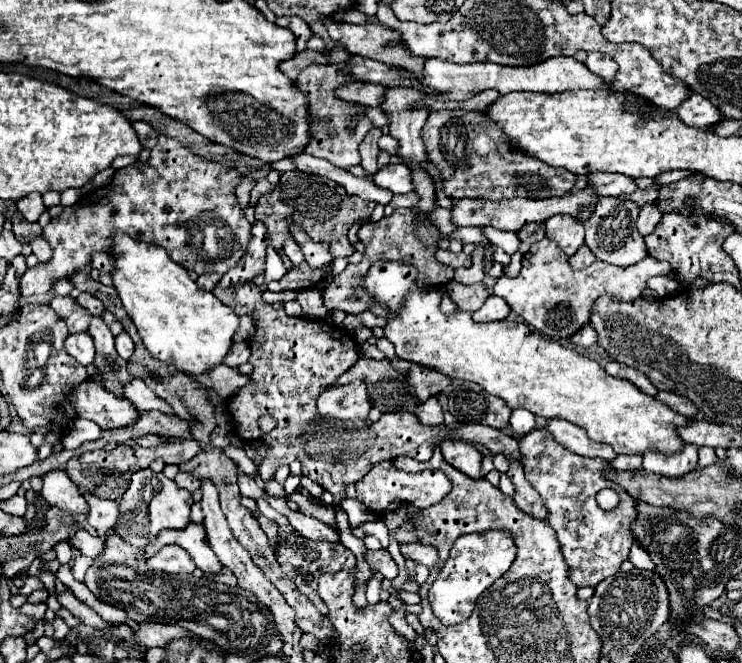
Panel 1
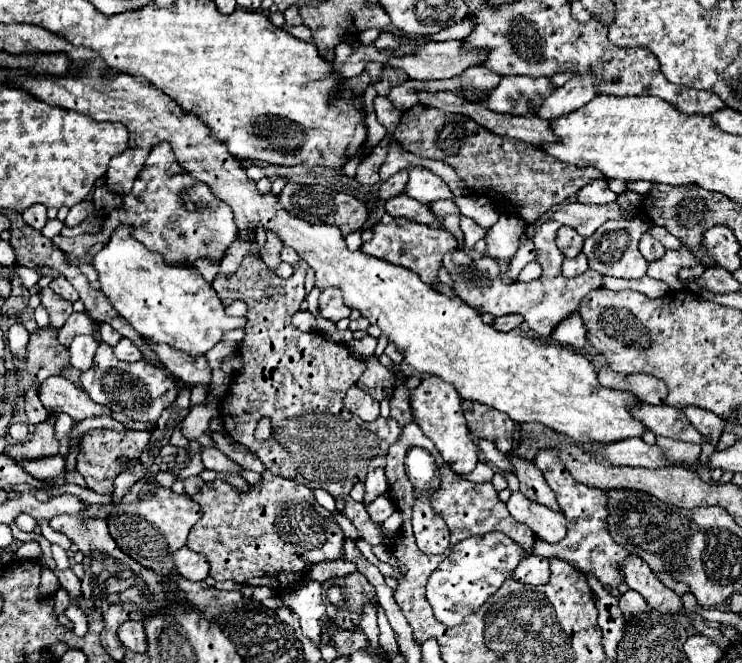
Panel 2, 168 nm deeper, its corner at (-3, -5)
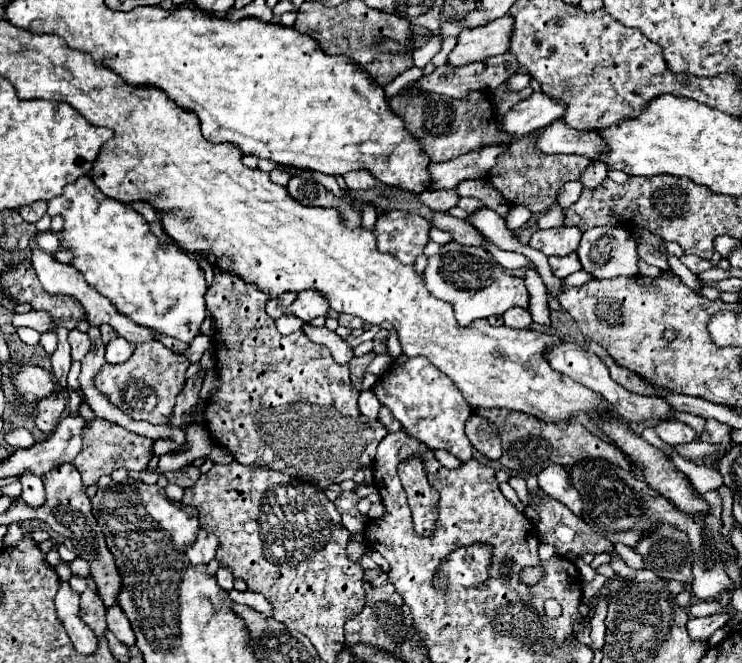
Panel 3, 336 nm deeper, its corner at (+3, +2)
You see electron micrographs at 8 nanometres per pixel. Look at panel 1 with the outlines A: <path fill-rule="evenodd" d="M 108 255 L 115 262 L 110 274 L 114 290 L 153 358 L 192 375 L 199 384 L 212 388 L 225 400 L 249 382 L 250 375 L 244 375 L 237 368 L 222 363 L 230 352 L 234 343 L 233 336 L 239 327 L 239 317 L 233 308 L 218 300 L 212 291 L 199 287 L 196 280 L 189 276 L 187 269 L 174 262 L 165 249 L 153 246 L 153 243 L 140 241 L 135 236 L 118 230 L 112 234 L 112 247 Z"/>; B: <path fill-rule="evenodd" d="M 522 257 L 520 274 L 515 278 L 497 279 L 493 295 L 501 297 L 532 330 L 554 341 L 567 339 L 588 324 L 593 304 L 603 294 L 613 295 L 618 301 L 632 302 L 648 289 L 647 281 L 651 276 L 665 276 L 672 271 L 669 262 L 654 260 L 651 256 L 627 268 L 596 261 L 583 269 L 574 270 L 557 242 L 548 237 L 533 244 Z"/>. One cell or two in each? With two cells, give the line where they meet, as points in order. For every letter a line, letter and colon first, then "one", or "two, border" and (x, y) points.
A: two, border (221, 363), (208, 370), (195, 377)
B: one

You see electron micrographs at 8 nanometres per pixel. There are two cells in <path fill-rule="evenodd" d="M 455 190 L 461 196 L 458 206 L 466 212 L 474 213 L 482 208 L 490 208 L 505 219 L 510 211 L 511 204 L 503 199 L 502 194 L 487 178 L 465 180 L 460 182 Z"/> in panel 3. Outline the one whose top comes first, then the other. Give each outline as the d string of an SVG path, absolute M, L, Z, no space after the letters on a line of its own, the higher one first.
M487 178L465 180L460 182L455 190L457 190L457 193L461 197L480 199L485 205L485 208L494 210L494 212L496 212L498 216L501 216L502 219L505 219L510 211L511 204L509 204L506 199L503 199L502 194L489 183Z
M460 197L458 202L459 208L465 210L466 212L474 213L482 208L485 208L485 205L480 201L480 199L473 197Z

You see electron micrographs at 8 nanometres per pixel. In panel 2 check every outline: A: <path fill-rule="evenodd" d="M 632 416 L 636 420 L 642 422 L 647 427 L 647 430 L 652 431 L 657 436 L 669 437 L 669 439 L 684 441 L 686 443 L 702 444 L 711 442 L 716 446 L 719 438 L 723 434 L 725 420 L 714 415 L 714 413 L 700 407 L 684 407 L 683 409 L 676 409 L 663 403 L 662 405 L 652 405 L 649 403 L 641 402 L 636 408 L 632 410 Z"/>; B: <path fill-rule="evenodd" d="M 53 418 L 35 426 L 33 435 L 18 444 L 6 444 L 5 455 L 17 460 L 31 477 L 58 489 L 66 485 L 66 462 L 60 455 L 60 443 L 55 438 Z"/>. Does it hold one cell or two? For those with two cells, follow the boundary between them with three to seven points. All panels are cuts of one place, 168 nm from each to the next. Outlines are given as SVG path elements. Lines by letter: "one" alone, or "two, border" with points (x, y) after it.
A: two, border (679, 410), (695, 428), (711, 441)
B: two, border (59, 454), (25, 459), (21, 464)

